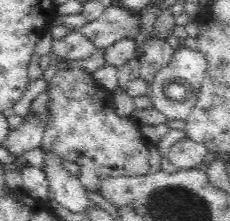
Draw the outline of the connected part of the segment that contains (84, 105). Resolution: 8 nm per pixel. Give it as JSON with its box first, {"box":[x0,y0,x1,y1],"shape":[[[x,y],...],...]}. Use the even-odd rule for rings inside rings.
{"box":[40,66,151,193],"shape":[[[62,66],[52,78],[48,84],[49,101],[45,106],[49,113],[49,124],[47,124],[40,147],[45,153],[55,153],[65,161],[77,163],[81,173],[78,180],[85,189],[94,193],[98,193],[99,183],[104,179],[142,176],[150,173],[151,143],[143,136],[141,127],[131,116],[120,116],[115,113],[113,92],[95,84],[93,75],[79,67]]]}

